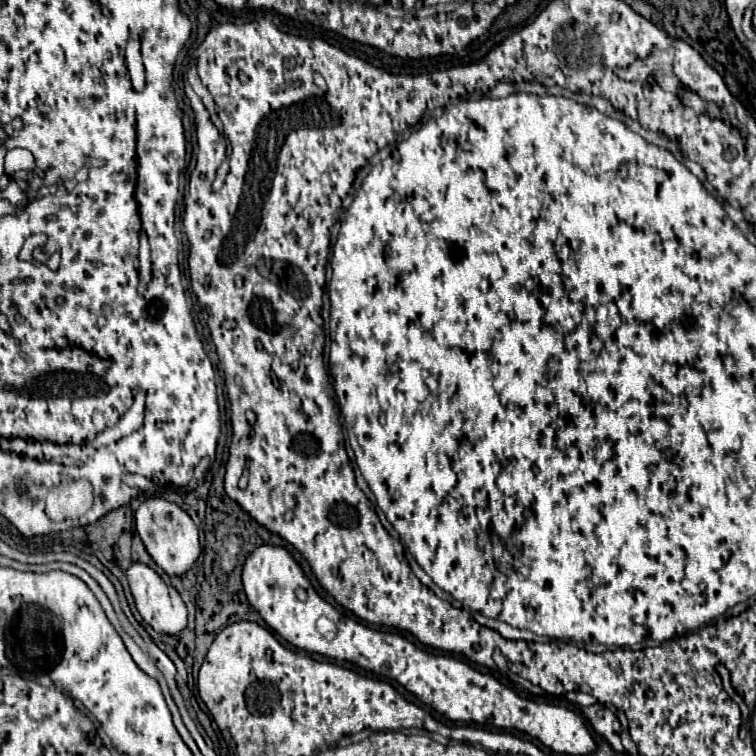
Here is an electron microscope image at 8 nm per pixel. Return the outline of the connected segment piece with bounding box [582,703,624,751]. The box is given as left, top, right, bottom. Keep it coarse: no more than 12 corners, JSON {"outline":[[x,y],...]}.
{"outline":[[606,703],[582,707],[594,731],[616,751],[622,725]]}

